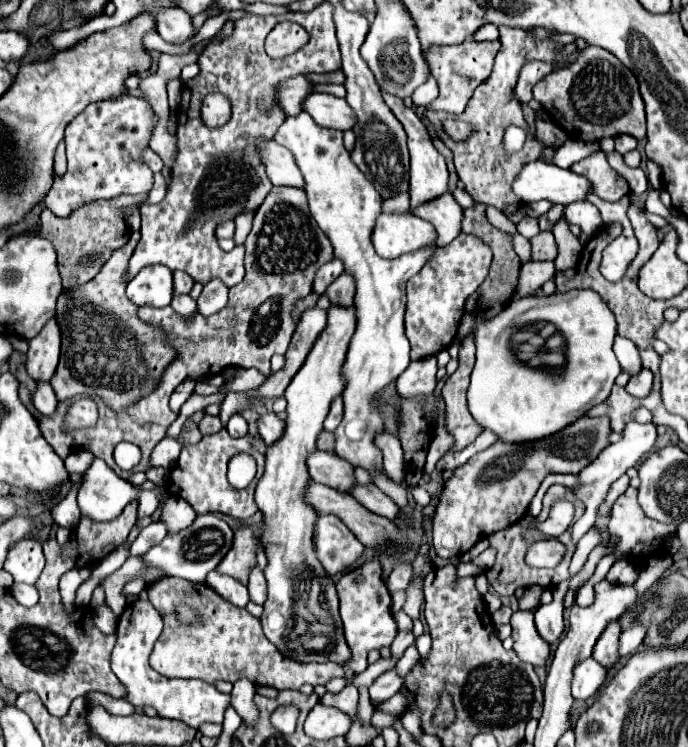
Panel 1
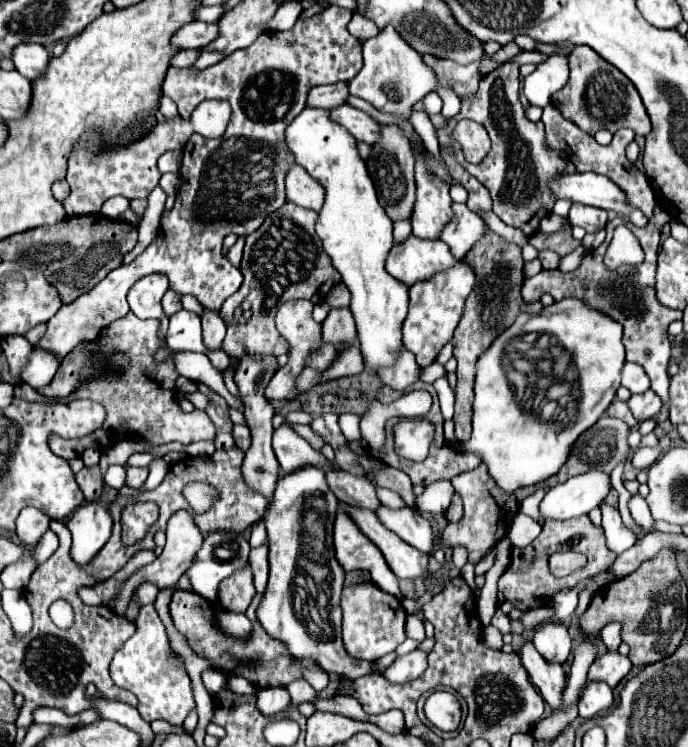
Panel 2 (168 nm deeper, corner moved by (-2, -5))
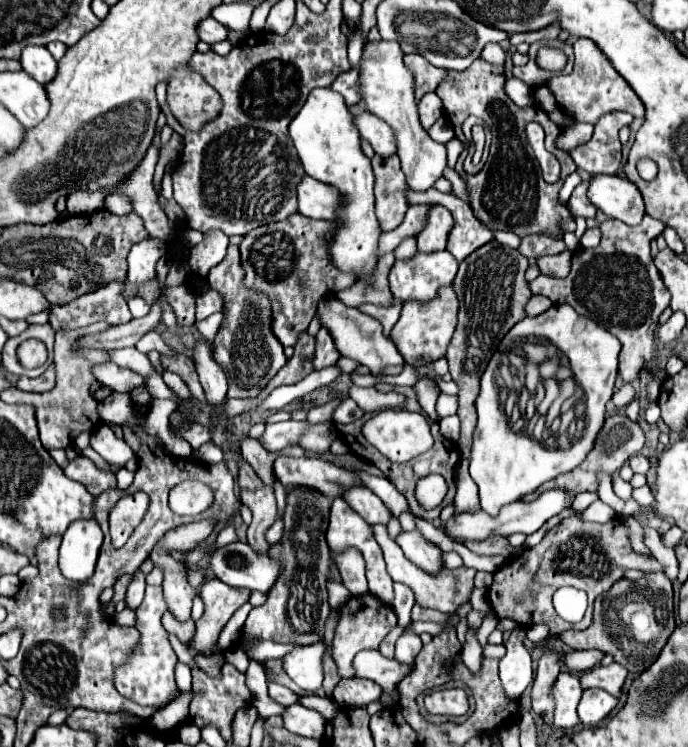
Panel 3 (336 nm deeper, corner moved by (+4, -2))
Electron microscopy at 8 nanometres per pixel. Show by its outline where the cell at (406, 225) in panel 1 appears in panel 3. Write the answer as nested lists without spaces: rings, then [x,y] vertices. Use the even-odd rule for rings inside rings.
[[[442,250],[436,254],[416,254],[408,262],[394,262],[390,270],[390,292],[400,302],[430,302],[442,286],[450,286],[458,272],[456,258]]]

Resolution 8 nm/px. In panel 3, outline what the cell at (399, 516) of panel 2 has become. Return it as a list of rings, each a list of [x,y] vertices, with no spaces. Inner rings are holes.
[[[414,530],[402,532],[396,542],[404,550],[404,554],[426,574],[438,574],[444,568],[442,550],[426,538],[420,538],[420,534],[416,534]]]

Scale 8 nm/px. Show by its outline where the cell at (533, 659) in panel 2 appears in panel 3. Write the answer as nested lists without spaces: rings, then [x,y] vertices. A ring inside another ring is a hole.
[[[560,672],[556,684],[554,684],[554,700],[556,700],[556,716],[554,726],[572,730],[580,726],[580,718],[576,714],[576,706],[582,698],[580,680],[570,672]]]

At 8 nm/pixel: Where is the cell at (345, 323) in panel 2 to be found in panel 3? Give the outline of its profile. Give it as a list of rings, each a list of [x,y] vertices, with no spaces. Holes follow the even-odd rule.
[[[320,328],[318,336],[316,336],[316,352],[314,352],[314,358],[312,358],[314,370],[334,366],[338,362],[338,358],[340,358],[340,352],[332,344],[332,336],[328,334],[328,330]]]

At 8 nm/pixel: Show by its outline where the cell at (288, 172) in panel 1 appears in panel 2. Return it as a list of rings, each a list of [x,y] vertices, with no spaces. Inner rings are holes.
[[[294,163],[286,173],[286,197],[296,205],[318,211],[322,207],[324,189],[300,165]]]

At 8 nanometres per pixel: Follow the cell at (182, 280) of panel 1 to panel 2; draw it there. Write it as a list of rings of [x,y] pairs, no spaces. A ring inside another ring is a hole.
[[[170,289],[166,295],[164,295],[164,299],[162,299],[162,307],[164,307],[164,313],[170,317],[172,313],[176,313],[176,311],[180,311],[182,309],[182,303],[180,303],[180,293],[176,293],[174,289]]]

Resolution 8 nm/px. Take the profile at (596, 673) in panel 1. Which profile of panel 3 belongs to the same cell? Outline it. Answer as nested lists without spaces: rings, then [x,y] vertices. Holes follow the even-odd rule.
[[[584,690],[584,696],[578,706],[578,716],[586,728],[598,726],[618,704],[618,698],[604,690]]]

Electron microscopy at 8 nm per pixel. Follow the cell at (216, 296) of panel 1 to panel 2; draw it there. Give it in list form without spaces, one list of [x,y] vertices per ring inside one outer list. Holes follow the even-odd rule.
[[[204,309],[204,313],[202,313],[202,337],[204,337],[204,345],[208,349],[220,349],[224,335],[226,335],[226,325],[224,325],[224,321],[220,317],[220,311]]]

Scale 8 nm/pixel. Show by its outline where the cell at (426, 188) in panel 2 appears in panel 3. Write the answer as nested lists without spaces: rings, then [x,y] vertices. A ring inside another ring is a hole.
[[[434,206],[428,214],[428,224],[426,228],[416,236],[418,240],[418,252],[438,252],[446,248],[448,234],[454,226],[452,214],[444,210],[444,206]]]

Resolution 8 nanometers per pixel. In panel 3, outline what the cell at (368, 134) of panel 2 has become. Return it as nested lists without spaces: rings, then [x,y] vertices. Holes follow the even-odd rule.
[[[362,112],[354,118],[358,130],[360,130],[360,136],[364,140],[368,140],[374,148],[374,152],[382,158],[388,158],[388,156],[394,156],[396,154],[396,138],[392,134],[392,128],[382,122],[380,118],[376,118],[374,114],[370,112]]]

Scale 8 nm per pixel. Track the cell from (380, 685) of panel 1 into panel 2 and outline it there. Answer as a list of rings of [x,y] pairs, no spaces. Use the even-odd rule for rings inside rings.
[[[416,649],[404,657],[398,657],[382,675],[386,681],[394,685],[404,685],[420,677],[424,669],[426,669],[426,653]]]

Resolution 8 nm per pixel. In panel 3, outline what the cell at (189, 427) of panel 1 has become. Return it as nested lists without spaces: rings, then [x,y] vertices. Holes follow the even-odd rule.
[[[164,370],[164,372],[162,372],[162,378],[164,378],[164,382],[166,382],[174,392],[178,392],[180,396],[190,396],[188,386],[184,386],[184,382],[180,380],[180,376],[178,376],[178,374]]]

